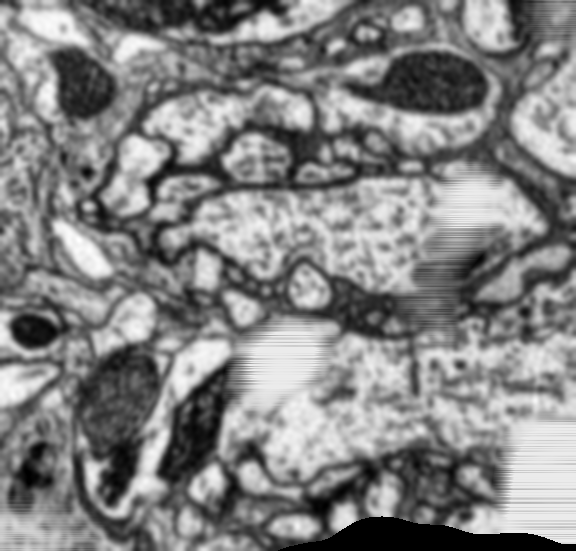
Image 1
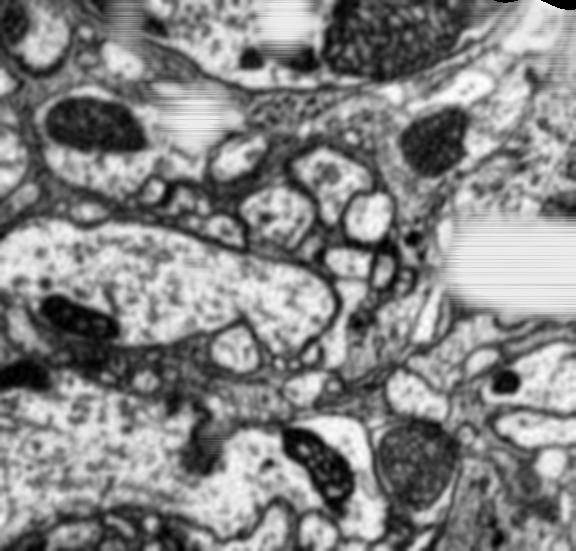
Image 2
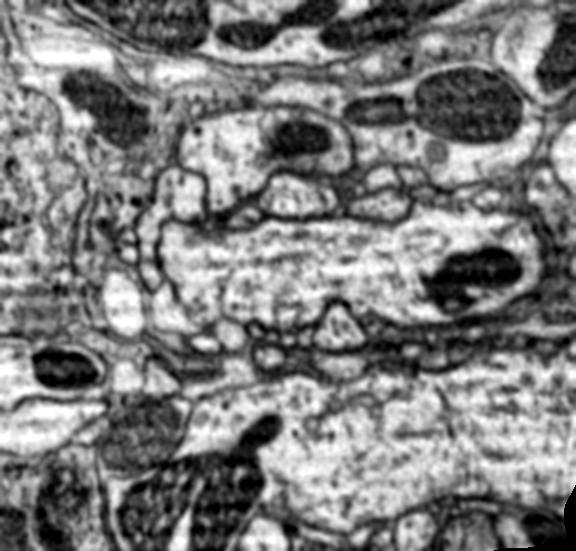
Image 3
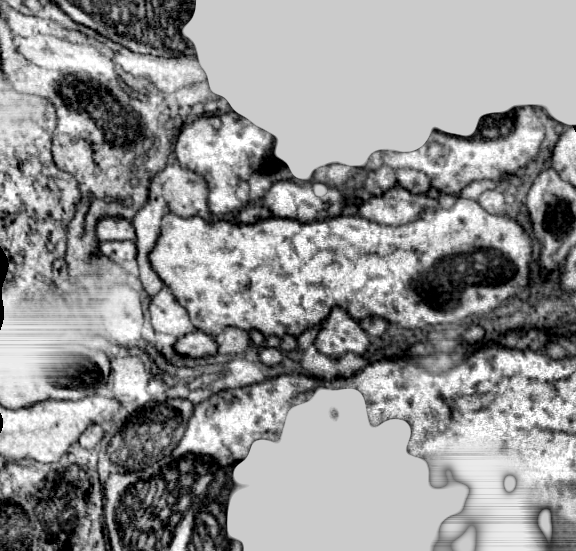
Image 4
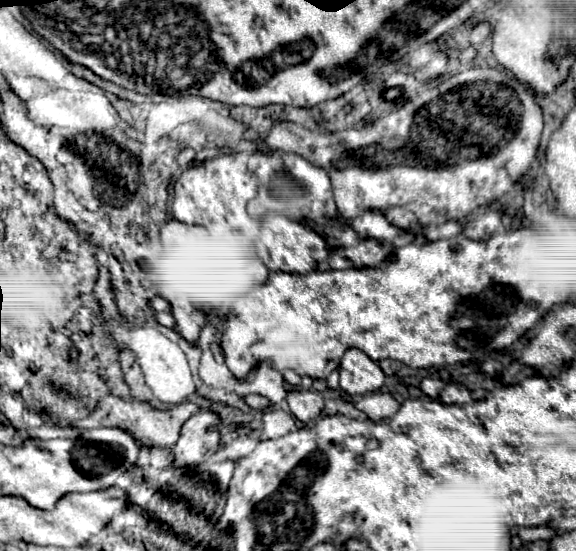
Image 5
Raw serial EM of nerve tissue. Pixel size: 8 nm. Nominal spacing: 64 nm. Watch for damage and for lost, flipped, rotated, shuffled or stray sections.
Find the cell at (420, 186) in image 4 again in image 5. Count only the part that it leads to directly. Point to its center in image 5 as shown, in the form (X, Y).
(402, 218)

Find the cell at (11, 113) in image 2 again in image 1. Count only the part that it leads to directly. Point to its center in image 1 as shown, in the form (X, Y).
(538, 74)

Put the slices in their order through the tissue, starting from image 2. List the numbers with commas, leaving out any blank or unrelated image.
2, 1, 5, 3, 4

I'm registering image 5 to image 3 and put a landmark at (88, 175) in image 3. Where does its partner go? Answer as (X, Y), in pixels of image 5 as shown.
(86, 244)

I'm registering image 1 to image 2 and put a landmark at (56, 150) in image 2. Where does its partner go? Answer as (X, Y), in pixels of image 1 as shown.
(477, 110)

